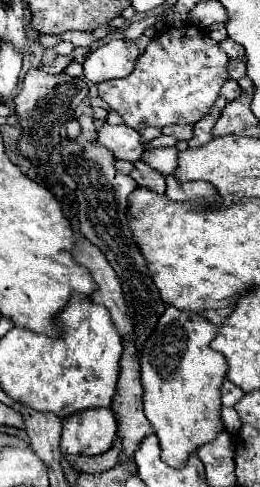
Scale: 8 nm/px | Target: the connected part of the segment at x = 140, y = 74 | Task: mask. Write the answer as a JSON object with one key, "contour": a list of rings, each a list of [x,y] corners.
{"contour":[[[187,23],[183,27],[167,27],[157,33],[145,51],[139,55],[139,63],[129,77],[109,79],[97,85],[99,97],[119,115],[125,125],[133,129],[167,127],[167,125],[195,125],[207,117],[221,93],[221,87],[229,79],[227,53],[213,41],[203,27]]]}

